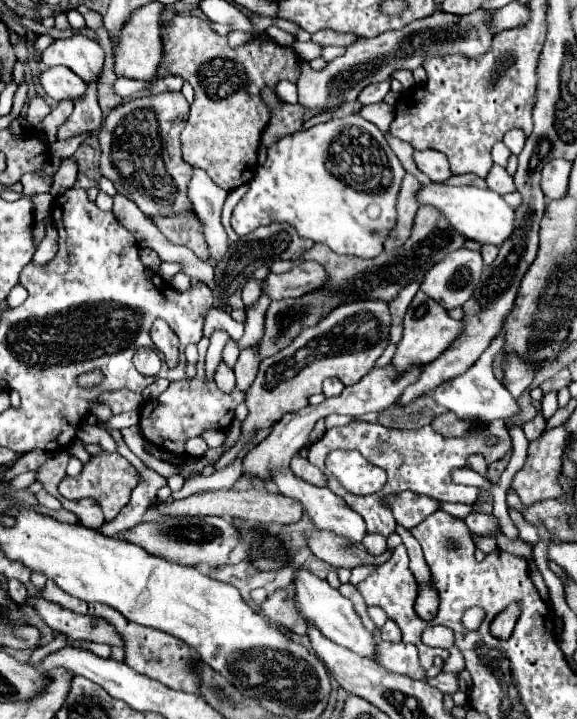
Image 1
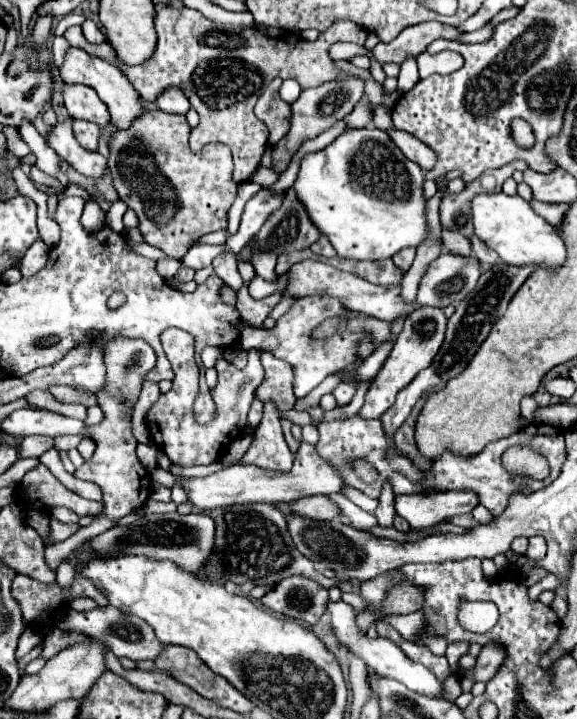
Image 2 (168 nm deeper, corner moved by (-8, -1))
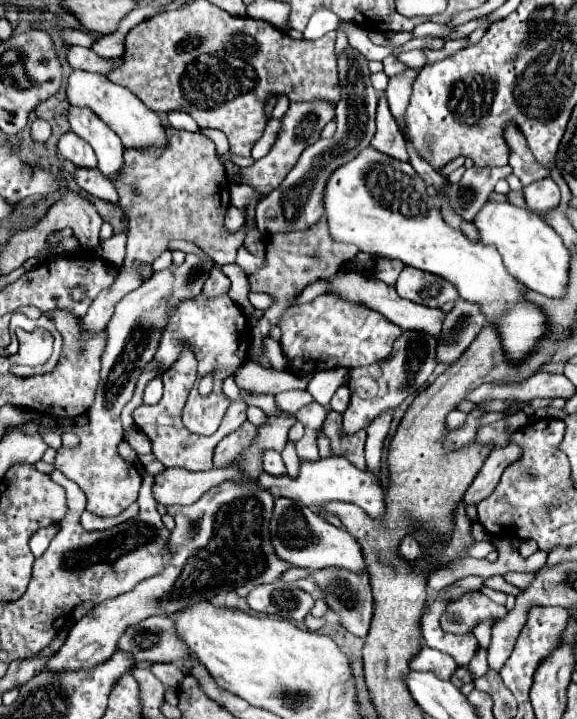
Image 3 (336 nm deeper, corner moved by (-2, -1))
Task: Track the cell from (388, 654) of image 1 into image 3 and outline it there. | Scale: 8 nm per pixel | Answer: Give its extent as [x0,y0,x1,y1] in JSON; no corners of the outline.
[410,645,458,681]

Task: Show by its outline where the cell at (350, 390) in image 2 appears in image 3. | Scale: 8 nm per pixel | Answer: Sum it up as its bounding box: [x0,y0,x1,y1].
[330,385,350,413]

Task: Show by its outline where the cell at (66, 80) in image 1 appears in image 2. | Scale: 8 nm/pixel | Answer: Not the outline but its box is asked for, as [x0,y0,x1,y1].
[62,83,110,127]

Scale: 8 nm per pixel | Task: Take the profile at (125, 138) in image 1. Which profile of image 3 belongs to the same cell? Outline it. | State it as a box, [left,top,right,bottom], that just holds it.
[82,129,248,337]

